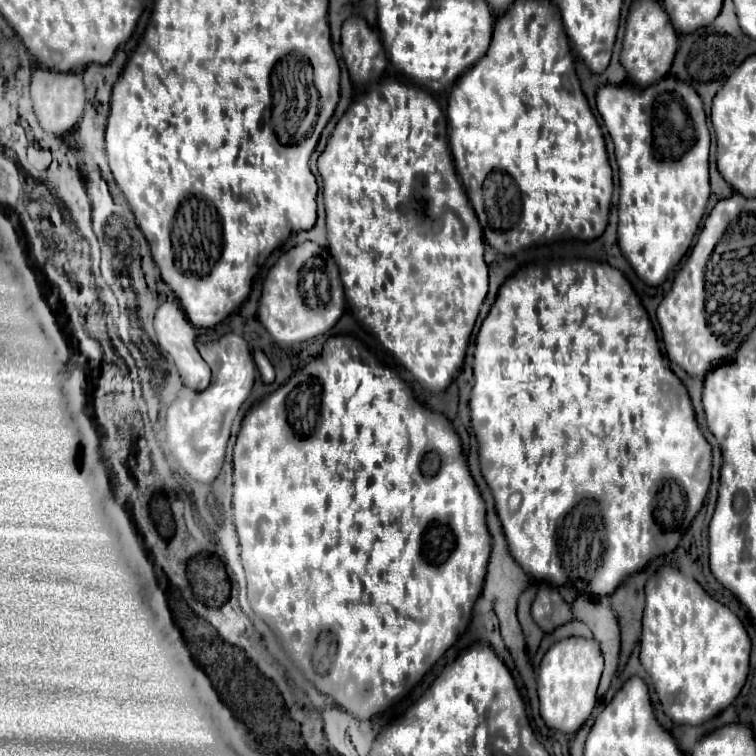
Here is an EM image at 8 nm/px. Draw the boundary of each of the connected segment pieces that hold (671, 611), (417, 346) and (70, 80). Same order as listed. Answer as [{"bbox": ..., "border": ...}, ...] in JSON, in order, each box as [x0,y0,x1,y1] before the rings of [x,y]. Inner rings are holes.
[{"bbox":[641,566,749,724],"border":[[[661,566],[645,584],[645,612],[641,636],[641,664],[653,678],[665,714],[677,724],[703,724],[723,712],[741,692],[749,672],[749,636],[741,620],[721,602],[711,598],[701,584],[673,566]]]},{"bbox":[317,78,487,394],"border":[[[385,78],[379,84],[371,86],[365,94],[361,94],[343,114],[343,118],[337,122],[333,134],[327,140],[325,150],[317,158],[317,168],[323,180],[323,200],[325,200],[325,212],[327,212],[327,240],[329,240],[329,250],[339,266],[341,282],[345,286],[345,298],[353,314],[369,326],[381,344],[395,354],[395,358],[415,376],[415,380],[427,388],[433,394],[443,392],[451,380],[455,378],[459,366],[463,364],[467,342],[471,336],[471,330],[475,326],[475,320],[479,316],[479,308],[487,296],[487,264],[485,264],[485,244],[483,244],[483,230],[481,224],[475,216],[475,210],[471,208],[467,194],[455,174],[451,150],[447,144],[447,118],[439,106],[439,102],[433,98],[431,92],[425,88],[413,84],[413,82],[401,82],[401,80],[391,80]],[[427,288],[431,288],[431,296],[437,300],[437,324],[431,316],[431,298],[427,296]]]},{"bbox":[31,68,85,134],"border":[[[37,68],[31,80],[31,100],[43,130],[53,134],[65,134],[79,122],[79,116],[83,116],[85,86],[81,76],[75,72],[53,72],[53,70]]]}]

